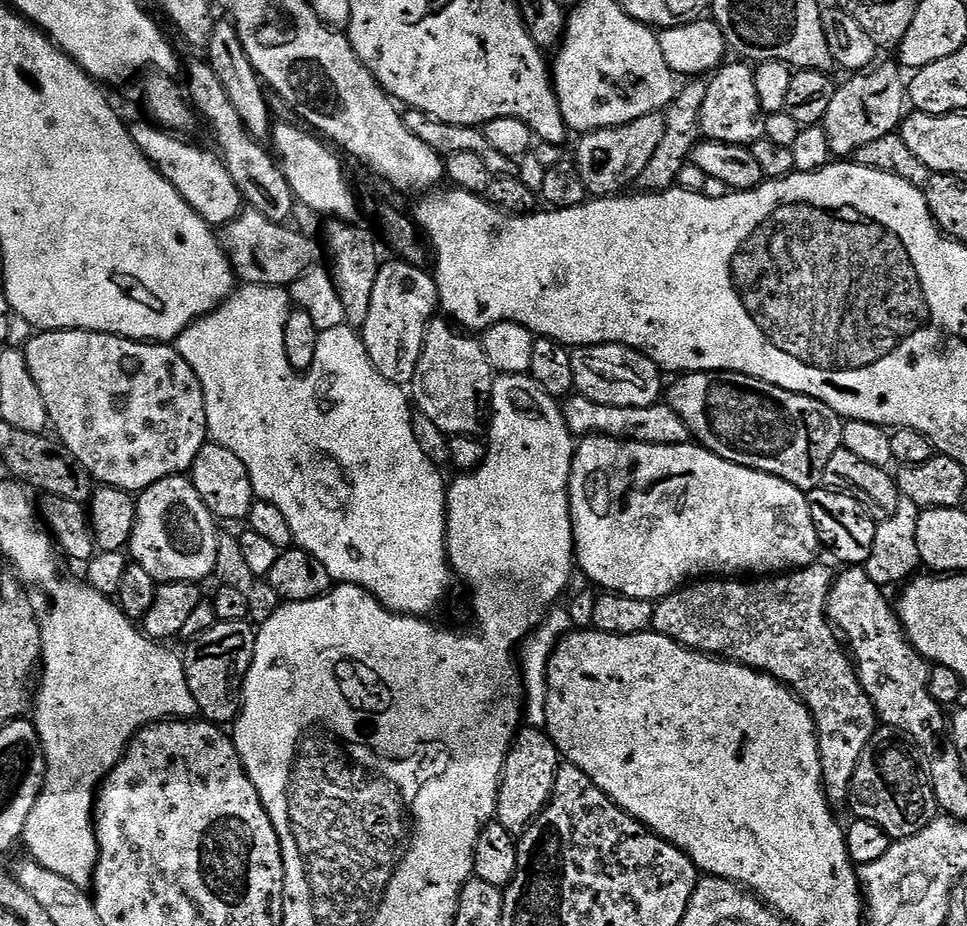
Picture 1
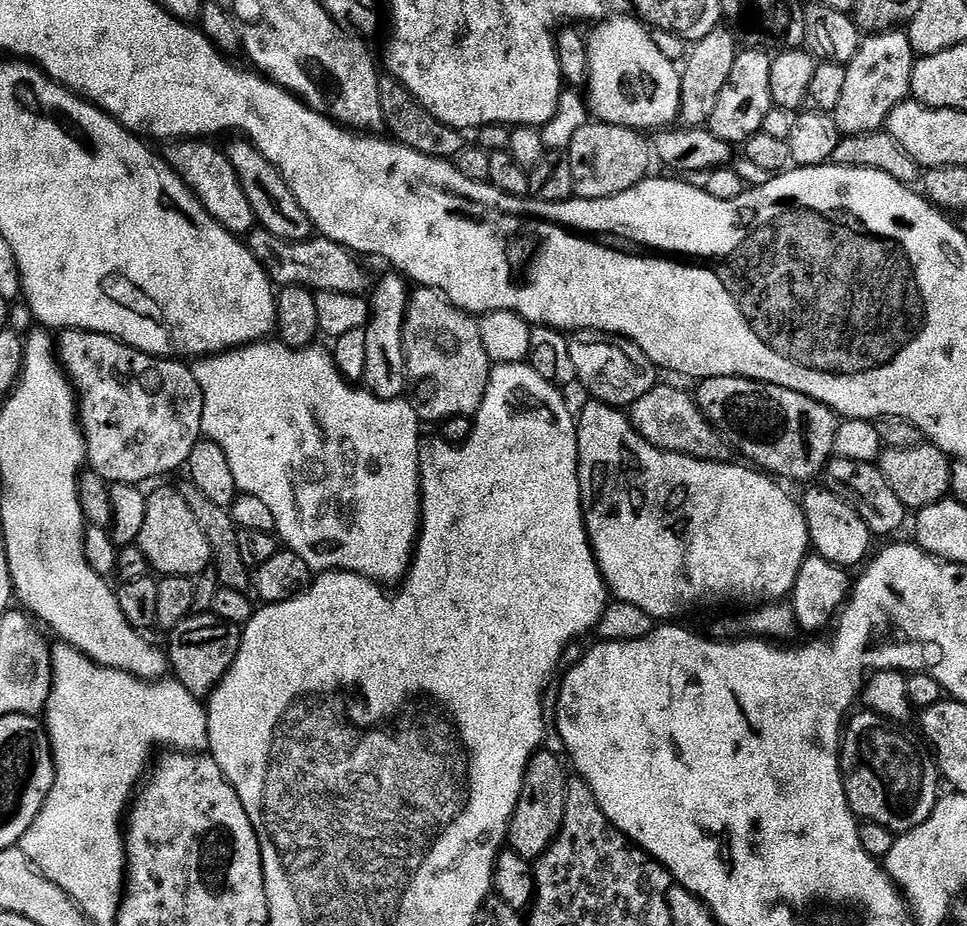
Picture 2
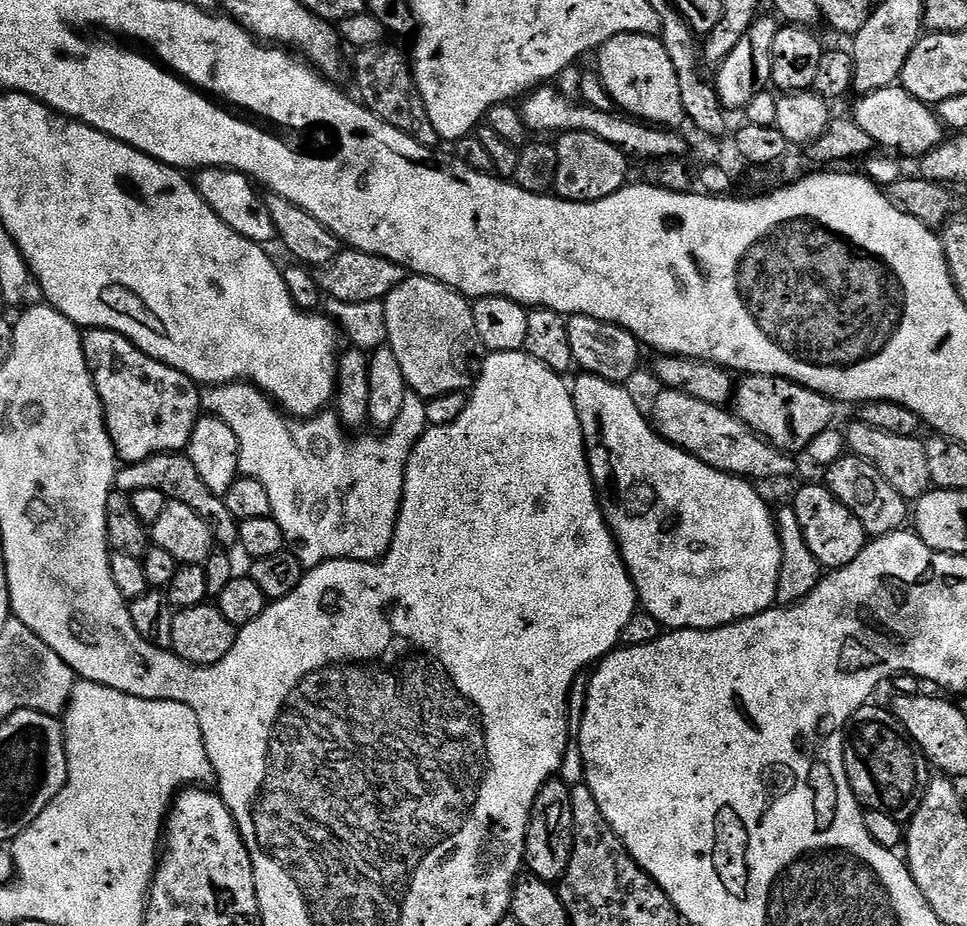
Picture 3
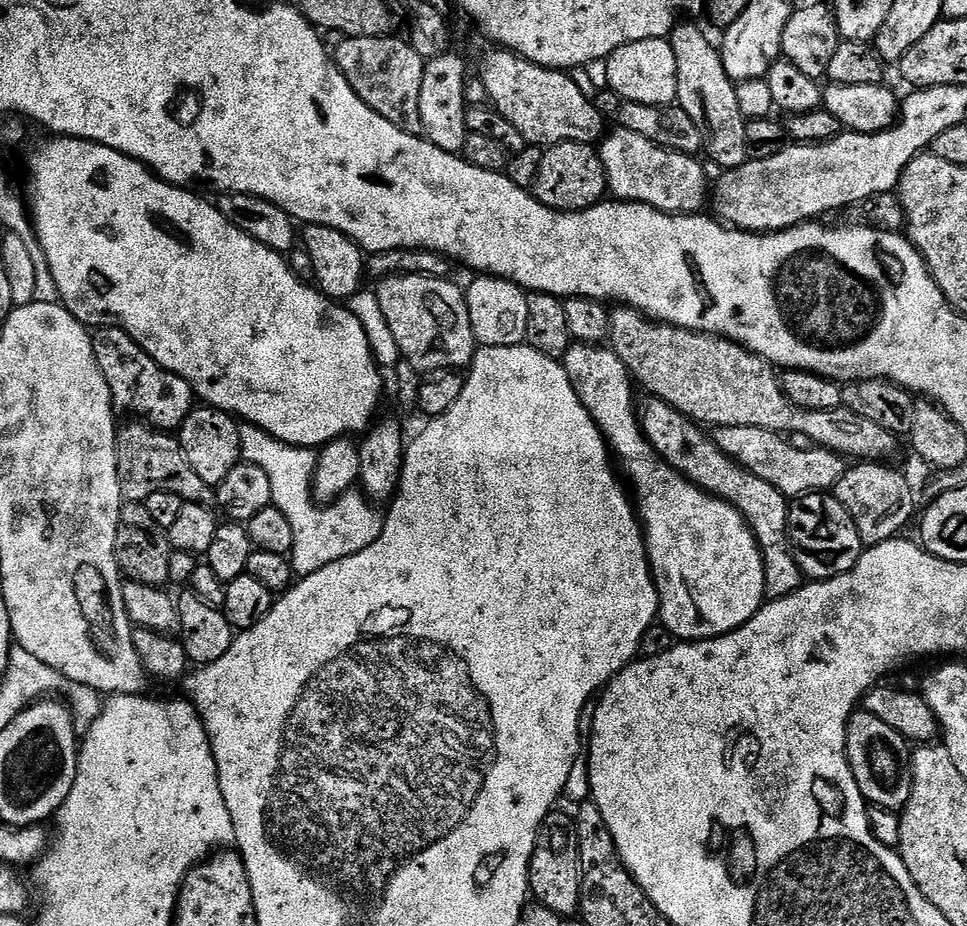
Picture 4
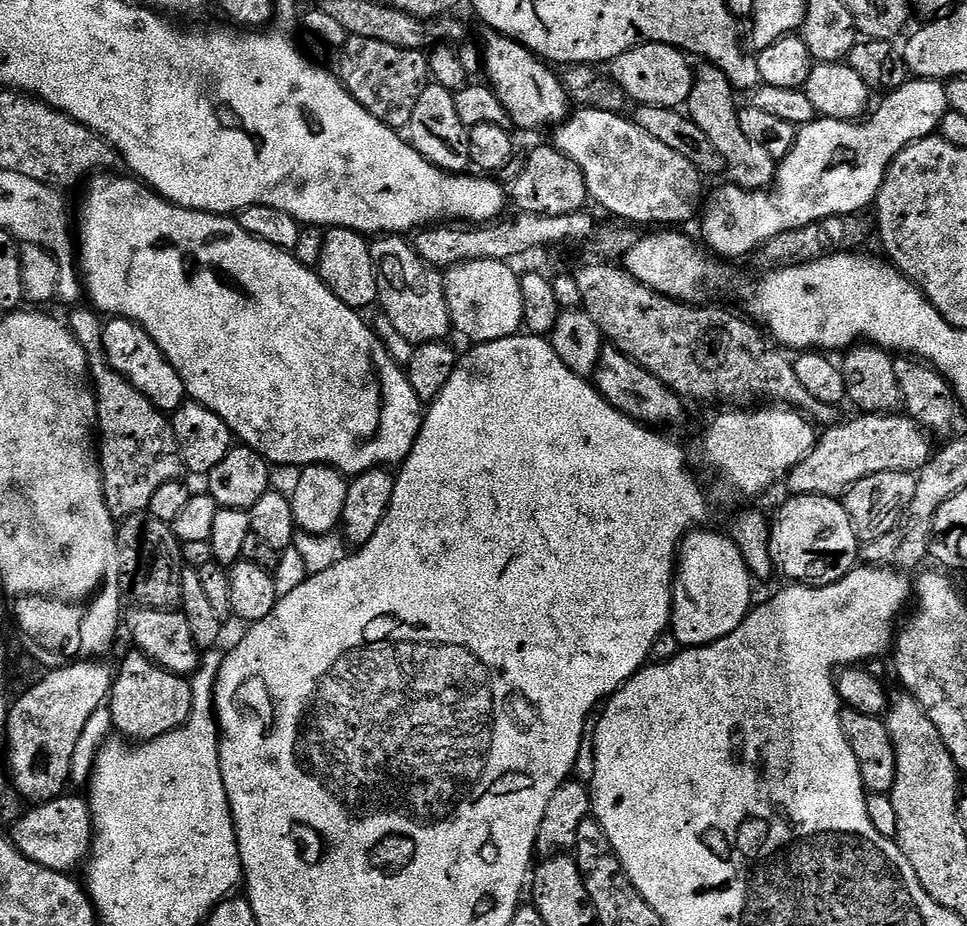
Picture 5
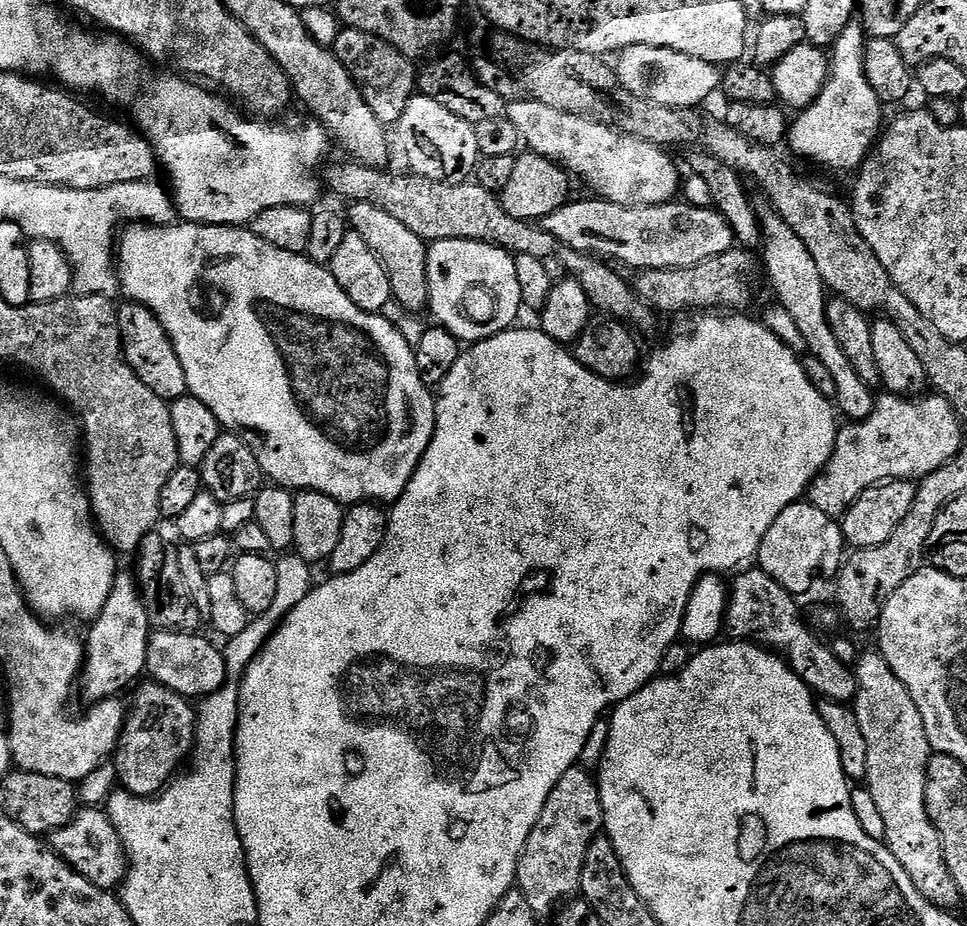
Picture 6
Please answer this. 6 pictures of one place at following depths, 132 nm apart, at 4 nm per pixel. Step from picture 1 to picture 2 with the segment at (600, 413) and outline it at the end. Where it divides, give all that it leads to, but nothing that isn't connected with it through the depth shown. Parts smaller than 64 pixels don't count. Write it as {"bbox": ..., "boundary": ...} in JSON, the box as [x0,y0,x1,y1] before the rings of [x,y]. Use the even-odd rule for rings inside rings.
{"bbox":[630,382,734,462],"boundary":[[[664,382],[657,383],[638,402],[630,405],[632,428],[646,442],[663,452],[677,452],[683,456],[693,456],[696,460],[715,460],[728,462],[734,452],[727,440],[696,405],[696,397],[691,391],[679,392]]]}

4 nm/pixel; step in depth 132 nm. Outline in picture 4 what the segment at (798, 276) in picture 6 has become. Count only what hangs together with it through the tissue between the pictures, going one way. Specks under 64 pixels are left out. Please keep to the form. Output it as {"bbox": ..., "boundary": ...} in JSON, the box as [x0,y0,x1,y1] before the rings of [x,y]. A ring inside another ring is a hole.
{"bbox":[670,22,749,169],"boundary":[[[684,22],[672,29],[670,43],[678,66],[675,103],[694,120],[711,160],[724,169],[742,166],[749,160],[746,119],[739,110],[737,85],[726,74],[726,66],[722,66],[719,47],[708,41],[707,34],[698,25]]]}

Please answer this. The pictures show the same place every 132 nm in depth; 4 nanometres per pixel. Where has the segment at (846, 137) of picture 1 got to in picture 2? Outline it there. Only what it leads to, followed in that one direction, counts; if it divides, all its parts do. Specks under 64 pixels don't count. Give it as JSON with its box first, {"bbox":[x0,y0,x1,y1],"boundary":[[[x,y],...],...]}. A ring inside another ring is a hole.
{"bbox":[834,30,914,136],"boundary":[[[893,30],[865,35],[854,58],[846,65],[846,86],[842,89],[842,98],[838,98],[838,106],[834,113],[837,130],[846,136],[881,131],[887,125],[890,113],[909,99],[912,90],[913,63],[914,53],[908,41],[907,31]]]}

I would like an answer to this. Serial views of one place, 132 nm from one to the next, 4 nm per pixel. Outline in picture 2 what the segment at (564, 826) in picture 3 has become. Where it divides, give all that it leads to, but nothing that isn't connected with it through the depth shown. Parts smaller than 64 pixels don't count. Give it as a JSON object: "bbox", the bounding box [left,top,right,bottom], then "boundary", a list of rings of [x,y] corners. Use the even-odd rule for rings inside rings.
{"bbox":[506,750,570,862],"boundary":[[[541,750],[532,755],[526,766],[522,794],[518,798],[518,806],[512,815],[506,841],[507,847],[523,860],[529,862],[539,860],[560,832],[566,810],[566,790],[570,779],[569,773],[564,773],[565,761],[561,760],[554,753]]]}

